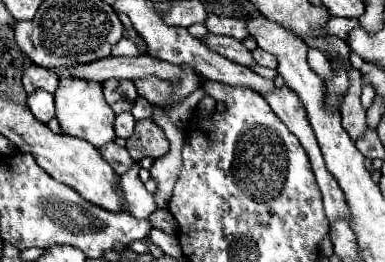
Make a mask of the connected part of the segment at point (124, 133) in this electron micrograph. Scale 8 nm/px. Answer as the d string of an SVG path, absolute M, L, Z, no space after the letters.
M123 112L123 114L117 114L115 116L115 122L113 122L113 128L115 128L115 134L119 138L129 138L133 134L133 128L135 128L135 118L131 112Z

